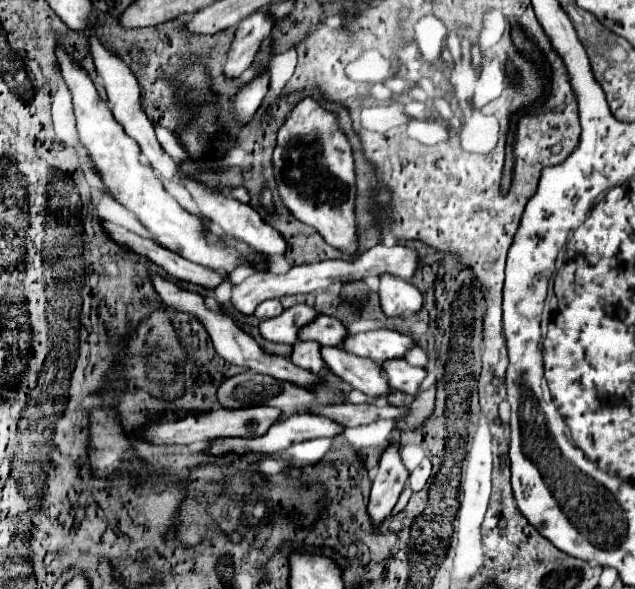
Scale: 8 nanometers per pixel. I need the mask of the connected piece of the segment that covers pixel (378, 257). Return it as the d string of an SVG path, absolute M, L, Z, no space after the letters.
M376 245L368 251L364 251L362 255L354 257L352 261L328 259L328 261L318 261L318 263L310 263L310 265L294 265L284 275L274 275L270 271L254 271L244 283L232 285L232 305L244 315L252 315L256 311L256 307L268 299L280 299L284 295L298 295L298 293L318 293L318 291L326 291L332 283L364 281L366 277L372 277L372 275L380 277L384 273L406 281L406 279L412 279L416 267L418 267L418 255L414 249L404 247L404 245L392 245L392 247Z

